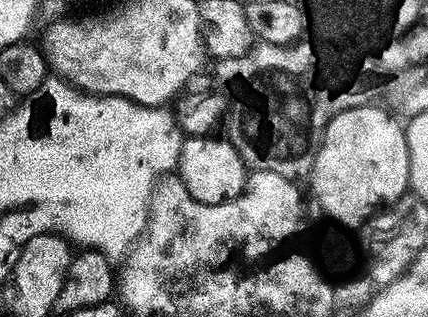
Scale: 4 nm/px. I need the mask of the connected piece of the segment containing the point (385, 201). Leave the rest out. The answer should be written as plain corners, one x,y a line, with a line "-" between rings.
370,108
349,109
332,119
332,123
326,128
312,174
314,197
323,214
327,218
330,216
331,222
339,226
347,225
350,229
356,228
357,225
365,226
375,215
395,205
401,197
411,192
410,152
403,122
385,108
382,108
383,110

